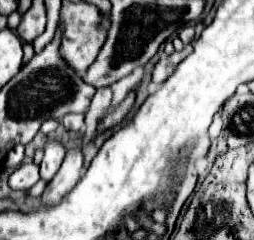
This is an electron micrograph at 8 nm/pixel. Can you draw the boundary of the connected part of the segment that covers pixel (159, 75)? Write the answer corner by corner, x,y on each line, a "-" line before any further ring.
188,44
188,46
184,46
184,50
180,50
180,52
174,52
174,54
170,54
170,56
166,56
166,58
160,58
160,62
156,64
156,68
154,68
154,74
152,74
152,82
156,82
156,84
160,84
160,82
164,82
174,70
176,70
176,66
188,56
192,52
192,44

